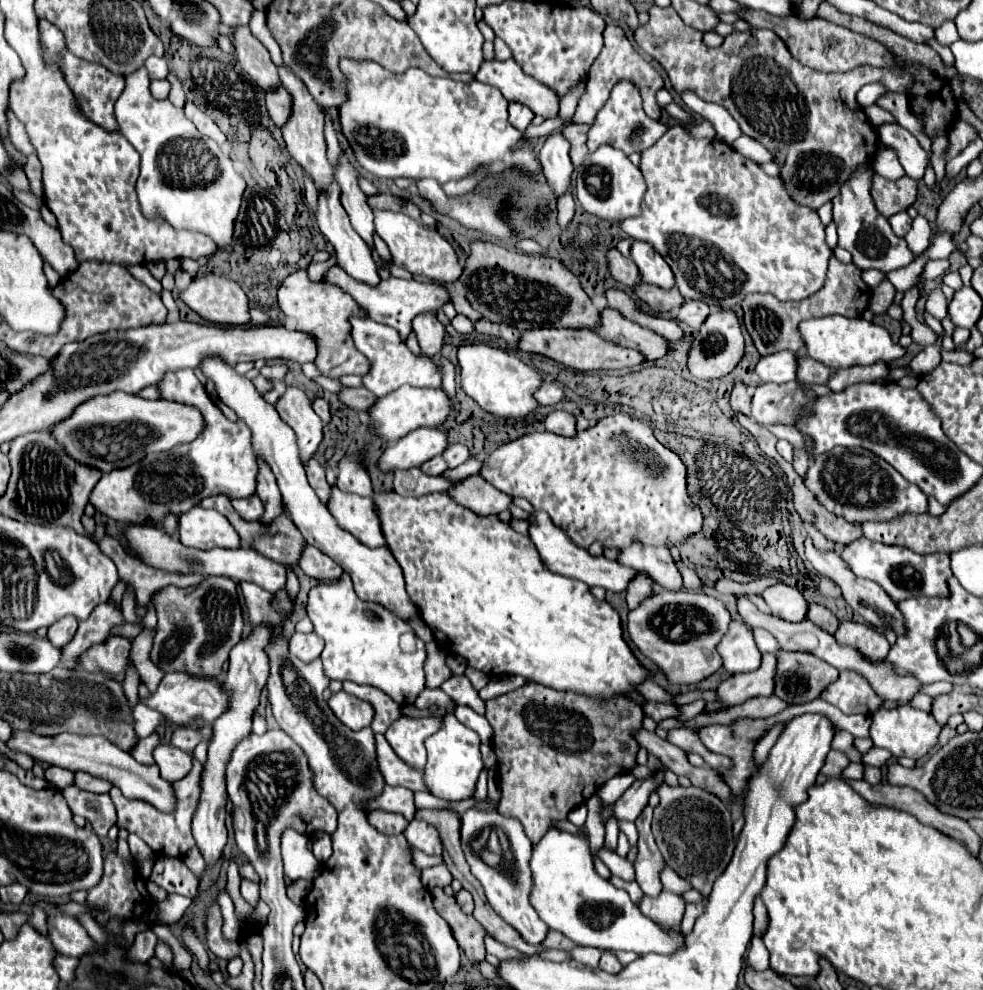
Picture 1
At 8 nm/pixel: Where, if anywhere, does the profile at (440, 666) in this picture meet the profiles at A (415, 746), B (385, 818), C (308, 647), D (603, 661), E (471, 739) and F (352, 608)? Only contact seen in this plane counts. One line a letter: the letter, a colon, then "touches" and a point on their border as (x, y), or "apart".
A: apart
B: apart
C: apart
D: touches (441, 646)
E: apart
F: touches (424, 665)

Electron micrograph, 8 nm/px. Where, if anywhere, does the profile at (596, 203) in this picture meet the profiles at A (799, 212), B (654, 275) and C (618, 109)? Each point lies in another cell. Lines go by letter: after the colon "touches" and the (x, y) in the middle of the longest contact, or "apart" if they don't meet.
A: touches (641, 200)
B: apart
C: touches (613, 147)

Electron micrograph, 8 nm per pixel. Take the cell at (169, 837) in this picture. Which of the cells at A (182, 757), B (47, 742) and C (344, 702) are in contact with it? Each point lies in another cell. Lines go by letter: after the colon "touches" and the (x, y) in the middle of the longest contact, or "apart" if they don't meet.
A: touches (188, 773)
B: touches (151, 803)
C: apart

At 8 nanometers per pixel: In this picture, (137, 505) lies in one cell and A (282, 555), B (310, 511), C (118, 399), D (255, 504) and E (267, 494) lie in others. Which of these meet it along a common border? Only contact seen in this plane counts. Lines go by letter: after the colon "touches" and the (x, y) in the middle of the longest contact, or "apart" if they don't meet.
A: touches (215, 495)
B: touches (250, 436)
C: touches (172, 447)
D: touches (242, 498)
E: touches (256, 475)

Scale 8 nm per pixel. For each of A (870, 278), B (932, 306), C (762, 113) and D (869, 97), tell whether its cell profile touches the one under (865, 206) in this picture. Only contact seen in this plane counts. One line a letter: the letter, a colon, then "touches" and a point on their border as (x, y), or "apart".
A: touches (877, 269)
B: apart
C: touches (848, 177)
D: apart

